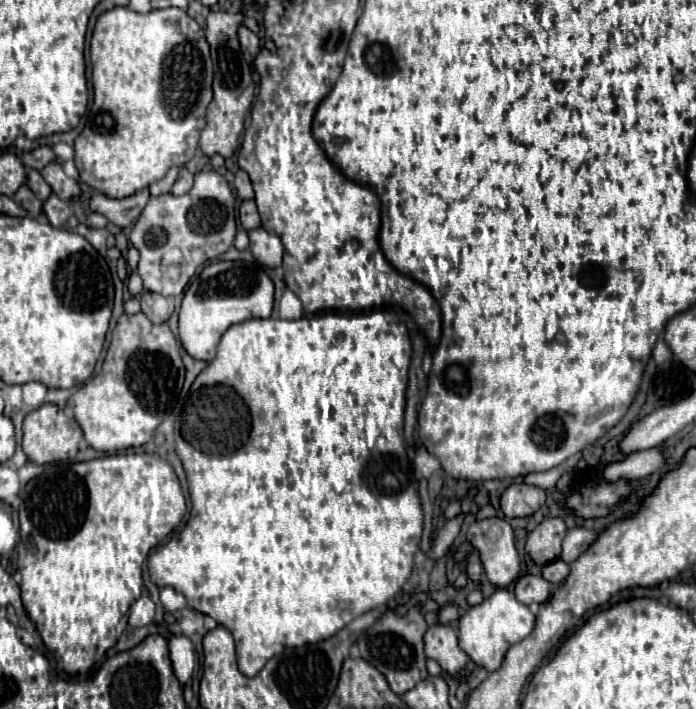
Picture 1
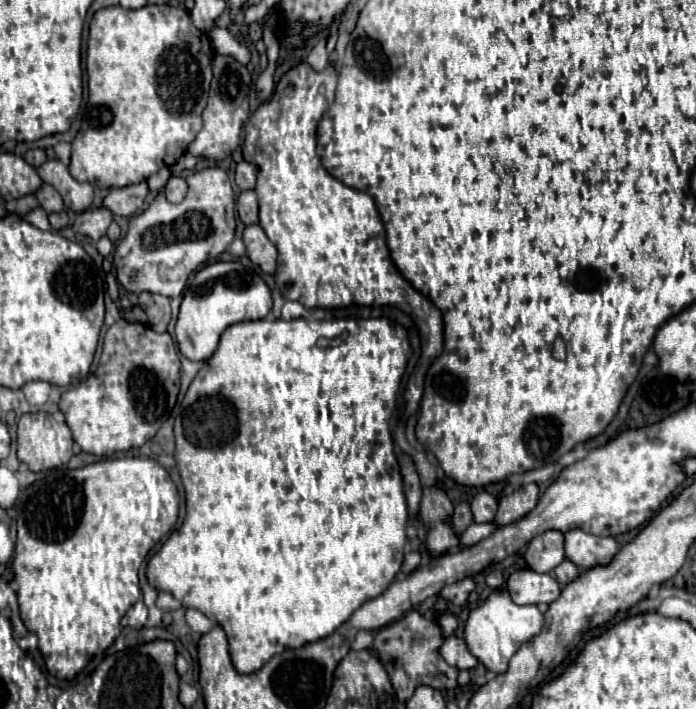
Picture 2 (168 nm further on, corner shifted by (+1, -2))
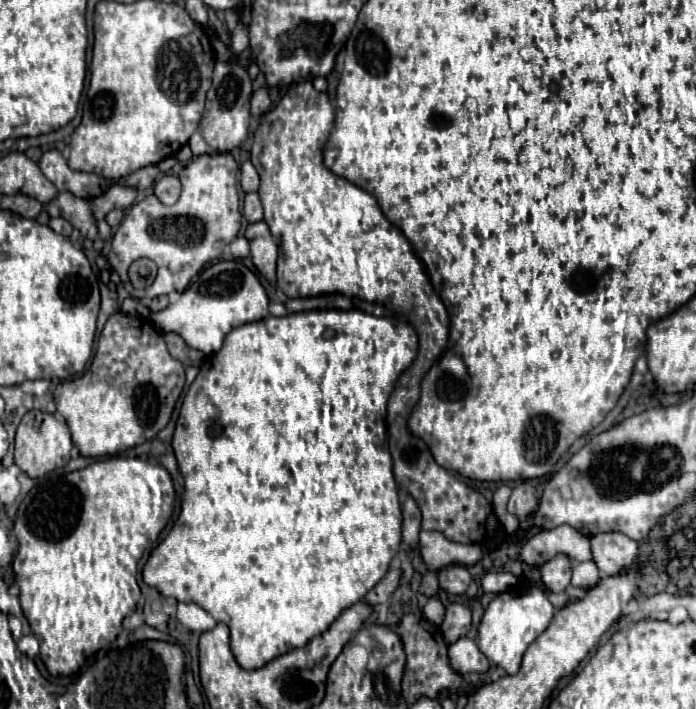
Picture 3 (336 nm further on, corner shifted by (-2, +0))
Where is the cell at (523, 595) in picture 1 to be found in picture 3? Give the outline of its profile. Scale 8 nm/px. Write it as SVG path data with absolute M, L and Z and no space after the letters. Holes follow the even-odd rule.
M559 554L539 568L541 584L547 592L563 592L571 582L571 562L567 556Z

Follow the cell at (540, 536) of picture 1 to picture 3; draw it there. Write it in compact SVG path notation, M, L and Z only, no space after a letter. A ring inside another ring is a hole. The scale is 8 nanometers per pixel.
M557 526L529 536L521 548L521 560L529 566L541 566L557 554L565 554L571 562L591 560L589 538L571 526Z

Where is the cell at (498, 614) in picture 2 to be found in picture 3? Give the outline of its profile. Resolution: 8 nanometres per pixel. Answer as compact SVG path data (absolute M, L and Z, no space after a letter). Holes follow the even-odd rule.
M515 586L507 592L497 594L483 612L483 618L477 628L477 646L493 662L503 668L507 674L515 674L521 666L521 658L527 646L545 632L553 618L553 606L547 600L547 592L541 586Z

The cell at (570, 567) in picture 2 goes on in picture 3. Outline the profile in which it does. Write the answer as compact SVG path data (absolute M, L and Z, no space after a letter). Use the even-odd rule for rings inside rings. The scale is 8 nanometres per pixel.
M579 562L579 564L573 564L573 578L571 578L571 584L575 588L589 588L589 586L595 586L595 582L601 578L599 574L599 568L593 564L593 562Z

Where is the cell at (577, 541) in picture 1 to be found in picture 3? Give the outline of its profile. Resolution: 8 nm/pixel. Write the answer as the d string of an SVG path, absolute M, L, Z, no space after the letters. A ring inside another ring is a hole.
M619 532L595 534L591 536L591 552L599 572L603 576L611 576L617 574L621 568L635 564L637 542Z

